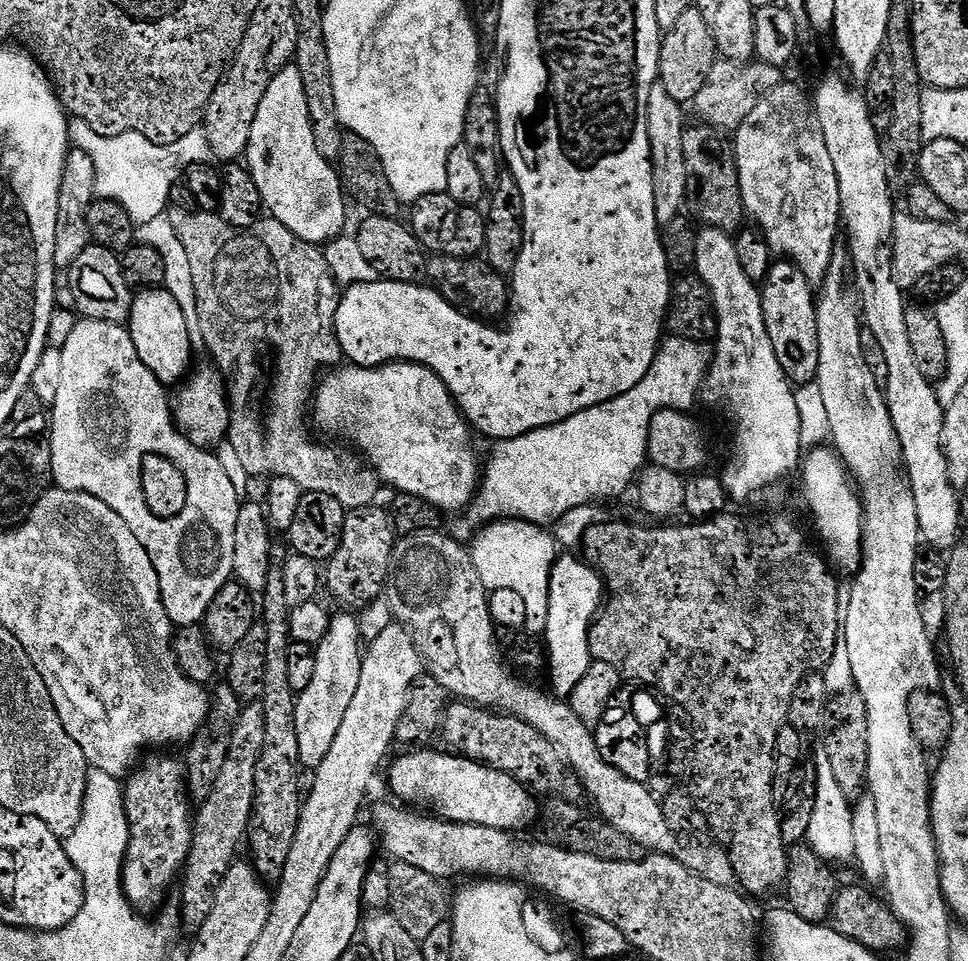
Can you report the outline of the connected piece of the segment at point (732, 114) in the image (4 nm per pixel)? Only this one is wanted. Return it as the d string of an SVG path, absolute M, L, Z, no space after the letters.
M721 59L712 69L706 86L698 90L694 107L700 111L705 125L713 124L716 128L735 130L742 126L742 122L746 122L746 118L750 118L750 110L758 106L758 102L766 93L773 92L777 86L785 83L784 74L781 69L769 64Z

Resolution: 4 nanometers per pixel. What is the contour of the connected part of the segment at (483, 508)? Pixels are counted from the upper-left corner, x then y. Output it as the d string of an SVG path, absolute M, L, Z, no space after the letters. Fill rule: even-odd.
M639 384L634 390L627 391L608 403L600 403L580 411L554 426L539 428L516 439L497 441L492 446L494 448L488 464L485 463L480 489L473 503L463 514L457 515L460 517L454 519L449 528L446 528L446 534L466 546L476 539L486 524L495 523L497 520L522 520L528 524L550 528L566 514L592 503L593 500L608 500L622 495L631 482L633 485L637 474L643 469L640 452L642 446L648 444L646 420L653 407L660 407L660 404L644 404L644 400L640 400ZM616 432L620 432L620 436L624 436L628 444L616 444L616 440L620 440Z

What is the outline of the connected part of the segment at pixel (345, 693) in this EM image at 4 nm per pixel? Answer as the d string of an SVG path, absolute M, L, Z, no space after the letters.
M355 615L352 616L332 616L332 625L322 638L322 642L315 645L316 669L314 670L314 682L306 686L304 692L296 697L296 729L298 730L298 754L301 765L305 769L315 770L323 759L330 753L330 748L334 745L334 740L341 729L342 720L354 699L355 691L358 688L360 664L362 659L362 637L360 634L360 621Z

